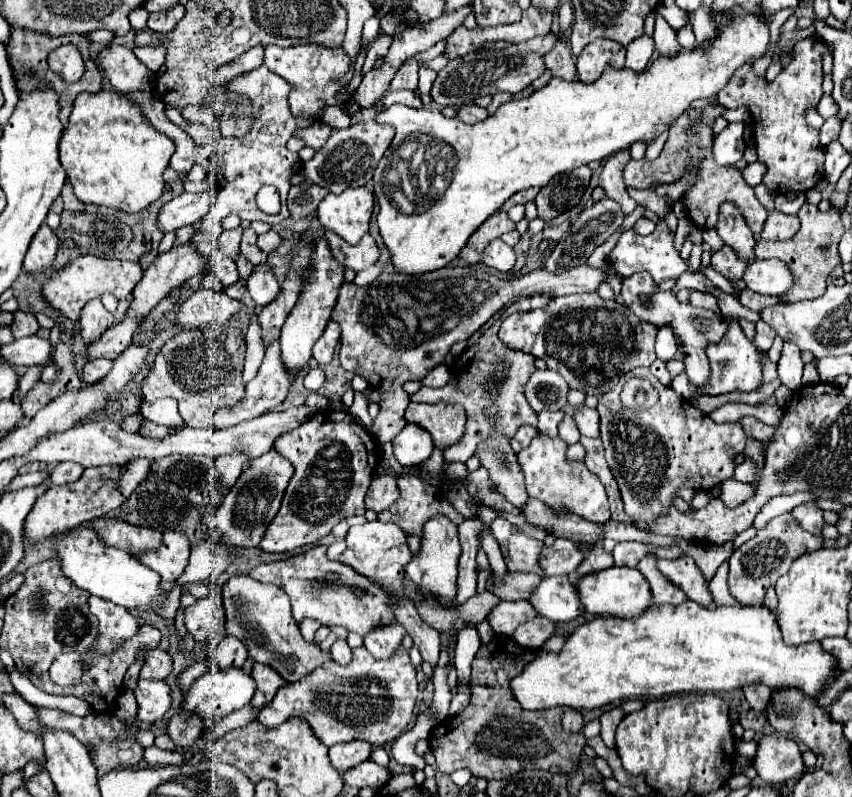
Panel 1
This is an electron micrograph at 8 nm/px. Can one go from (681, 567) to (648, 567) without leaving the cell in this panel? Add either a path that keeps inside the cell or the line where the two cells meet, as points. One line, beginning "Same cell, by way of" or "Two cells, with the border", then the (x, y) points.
Two cells, with the border (659, 559), (657, 563), (658, 570), (661, 570), (662, 574), (666, 575), (666, 578), (669, 578), (680, 590), (683, 590), (687, 599)

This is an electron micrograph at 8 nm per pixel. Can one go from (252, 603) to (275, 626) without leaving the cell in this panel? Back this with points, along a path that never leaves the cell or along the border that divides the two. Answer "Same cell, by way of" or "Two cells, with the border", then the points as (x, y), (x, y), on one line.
Same cell, by way of (261, 617)

